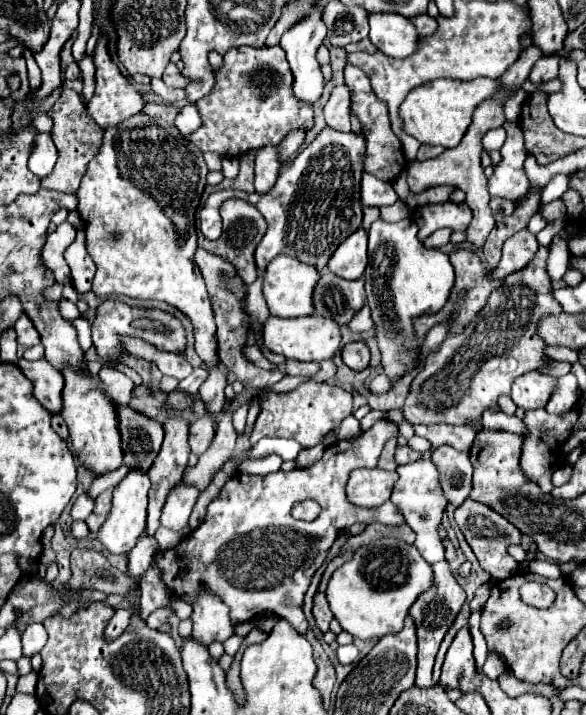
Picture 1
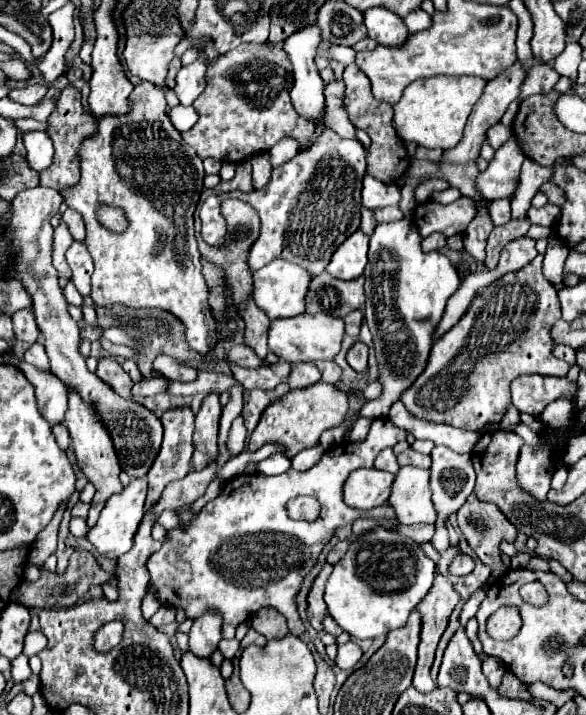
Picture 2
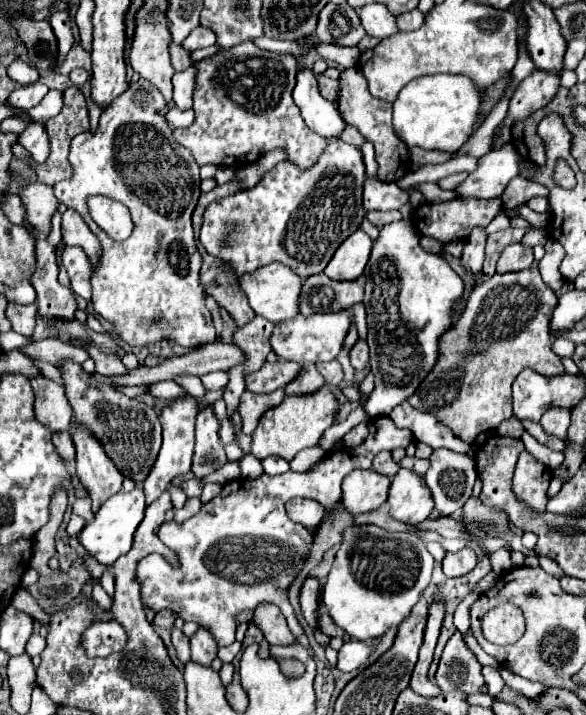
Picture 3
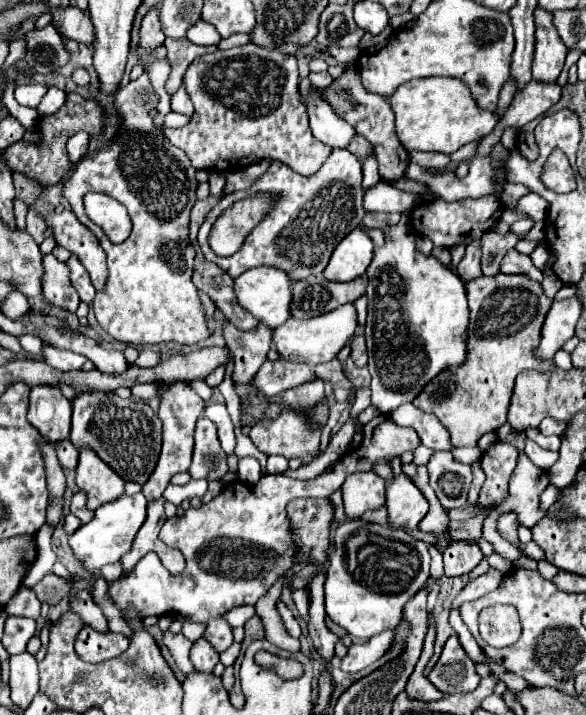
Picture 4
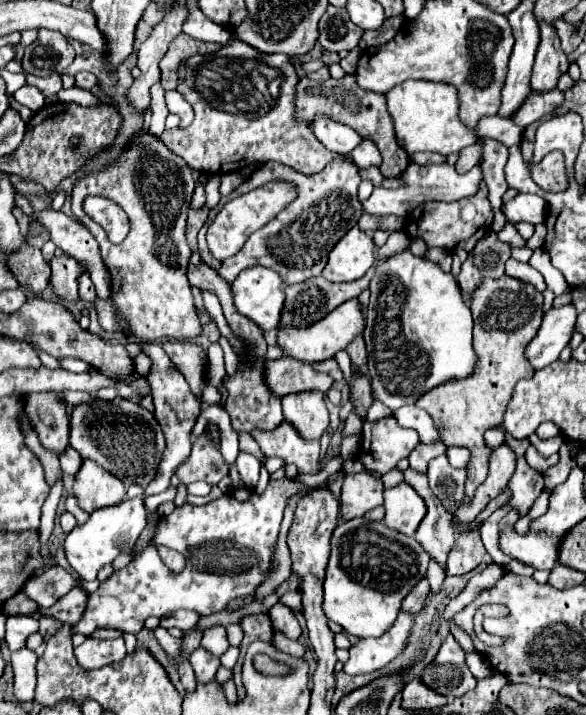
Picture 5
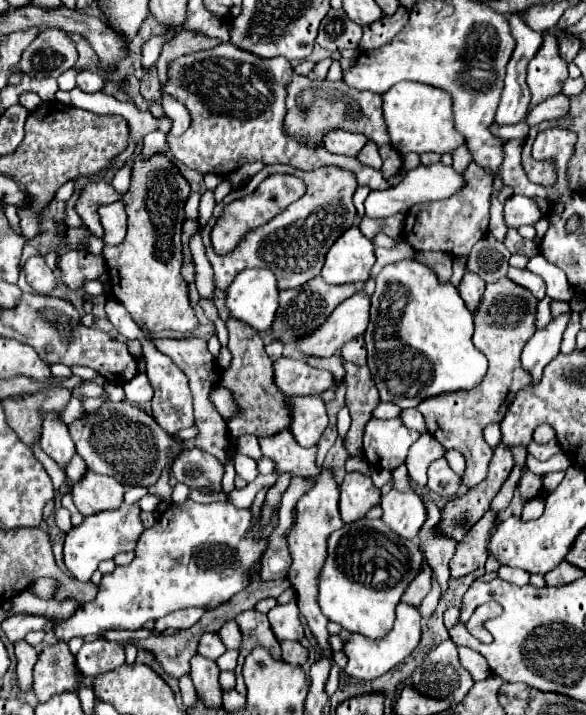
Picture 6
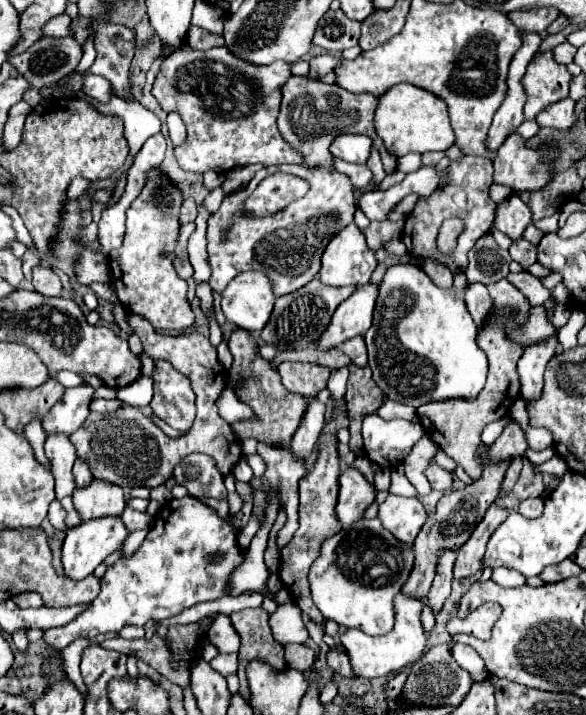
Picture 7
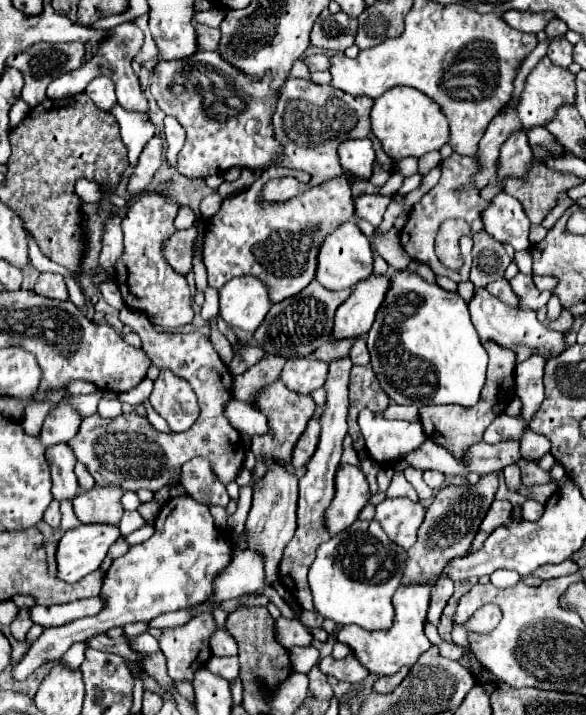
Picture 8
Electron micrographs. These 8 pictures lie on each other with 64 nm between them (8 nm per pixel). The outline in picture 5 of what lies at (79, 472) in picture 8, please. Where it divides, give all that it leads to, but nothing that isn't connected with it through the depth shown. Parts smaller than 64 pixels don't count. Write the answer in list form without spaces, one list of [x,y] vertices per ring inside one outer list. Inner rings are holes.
[[[66,448],[64,454],[60,454],[60,466],[64,474],[76,474],[82,466],[82,456],[74,448]]]

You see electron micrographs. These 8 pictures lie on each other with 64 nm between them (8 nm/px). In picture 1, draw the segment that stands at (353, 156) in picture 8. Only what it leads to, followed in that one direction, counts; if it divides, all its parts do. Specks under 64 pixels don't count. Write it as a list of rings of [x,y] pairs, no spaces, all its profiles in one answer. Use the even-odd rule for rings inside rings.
[[[316,4],[316,8],[312,8],[312,12],[308,16],[304,16],[304,20],[300,20],[288,32],[284,32],[284,36],[280,40],[280,46],[288,54],[288,62],[290,62],[292,74],[294,74],[294,94],[302,102],[314,104],[322,96],[324,78],[322,78],[322,72],[320,72],[320,64],[316,60],[316,50],[322,44],[322,40],[326,38],[326,32],[328,30],[326,30],[326,24],[322,20],[322,6]]]

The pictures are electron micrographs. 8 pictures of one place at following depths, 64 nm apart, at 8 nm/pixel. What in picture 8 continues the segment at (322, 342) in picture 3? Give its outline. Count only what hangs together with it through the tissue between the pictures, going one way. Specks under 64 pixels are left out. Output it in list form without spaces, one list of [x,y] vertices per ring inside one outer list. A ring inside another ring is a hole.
[[[376,274],[358,282],[352,294],[336,310],[332,338],[342,340],[342,338],[364,336],[370,330],[380,304],[384,302],[384,294],[388,286],[390,286],[390,278]]]

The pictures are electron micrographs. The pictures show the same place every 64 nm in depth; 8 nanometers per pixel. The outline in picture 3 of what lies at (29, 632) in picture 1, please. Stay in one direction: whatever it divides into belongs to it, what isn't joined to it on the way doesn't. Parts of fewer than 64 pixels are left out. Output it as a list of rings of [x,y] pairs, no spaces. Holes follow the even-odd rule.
[[[32,634],[28,644],[26,644],[26,654],[28,656],[38,656],[46,648],[46,640],[40,634]]]

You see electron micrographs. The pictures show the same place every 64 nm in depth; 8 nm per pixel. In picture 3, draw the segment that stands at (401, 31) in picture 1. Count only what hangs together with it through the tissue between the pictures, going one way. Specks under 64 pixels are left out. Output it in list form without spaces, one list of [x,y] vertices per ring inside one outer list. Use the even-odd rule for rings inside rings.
[[[368,4],[358,10],[358,16],[362,20],[362,26],[368,36],[374,36],[378,40],[384,40],[388,36],[394,36],[398,32],[396,16],[388,12],[382,4]]]

